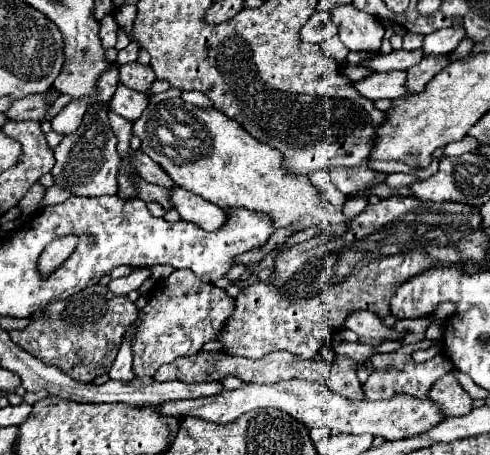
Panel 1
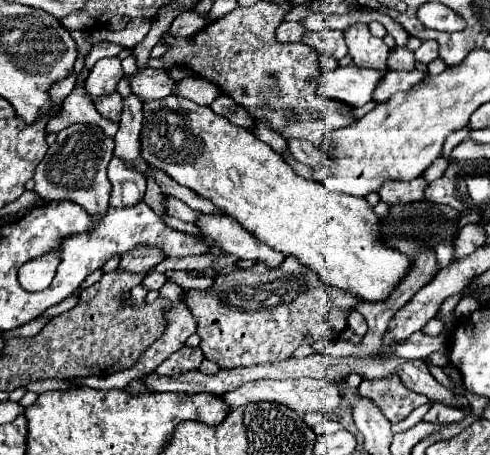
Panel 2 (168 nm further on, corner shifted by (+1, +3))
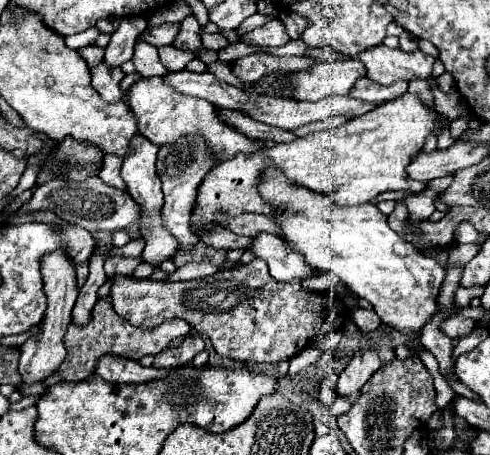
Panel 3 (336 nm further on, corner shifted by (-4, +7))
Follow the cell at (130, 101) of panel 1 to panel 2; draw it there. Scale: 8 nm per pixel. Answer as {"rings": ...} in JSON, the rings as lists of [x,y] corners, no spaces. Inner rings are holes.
{"rings":[[[129,95],[123,101],[123,115],[119,121],[119,131],[113,137],[115,141],[115,157],[119,157],[123,163],[131,165],[133,169],[139,169],[141,173],[147,173],[147,163],[141,157],[141,143],[139,143],[139,133],[141,133],[141,101],[137,95]]]}

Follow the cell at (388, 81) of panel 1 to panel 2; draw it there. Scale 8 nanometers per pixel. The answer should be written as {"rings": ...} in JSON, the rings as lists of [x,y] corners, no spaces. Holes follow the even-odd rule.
{"rings":[[[355,65],[337,67],[331,73],[321,73],[317,95],[351,107],[363,107],[371,101],[371,93],[381,77],[383,71],[375,69],[361,69]]]}

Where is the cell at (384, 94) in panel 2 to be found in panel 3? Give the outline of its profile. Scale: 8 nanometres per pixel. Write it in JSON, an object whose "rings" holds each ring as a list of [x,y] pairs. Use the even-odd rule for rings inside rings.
{"rings":[[[362,77],[356,81],[350,95],[356,99],[362,99],[366,103],[382,103],[382,101],[390,101],[390,99],[400,97],[402,93],[406,93],[406,89],[408,89],[406,81],[394,81],[390,85],[376,85],[376,81]]]}

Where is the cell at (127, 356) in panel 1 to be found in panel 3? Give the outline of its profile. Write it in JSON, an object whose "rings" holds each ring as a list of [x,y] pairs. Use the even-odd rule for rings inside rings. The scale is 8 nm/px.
{"rings":[[[187,263],[175,272],[169,275],[166,282],[188,281],[193,279],[201,279],[208,275],[216,273],[220,270],[220,266],[214,266],[207,263]]]}

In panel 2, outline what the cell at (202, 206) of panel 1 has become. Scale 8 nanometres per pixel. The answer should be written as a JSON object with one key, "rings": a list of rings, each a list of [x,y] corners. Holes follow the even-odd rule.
{"rings":[[[199,215],[197,227],[211,237],[221,251],[231,253],[239,259],[249,261],[263,261],[269,269],[281,267],[285,255],[273,251],[271,247],[263,245],[253,233],[243,229],[233,217],[229,215]]]}

